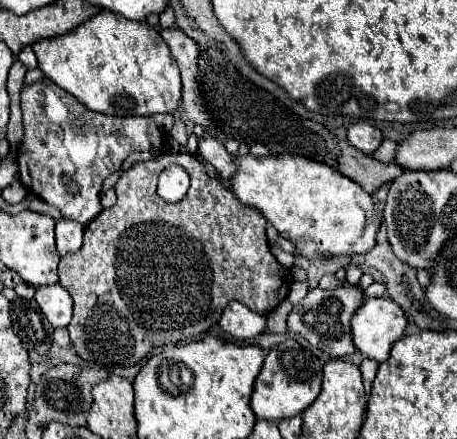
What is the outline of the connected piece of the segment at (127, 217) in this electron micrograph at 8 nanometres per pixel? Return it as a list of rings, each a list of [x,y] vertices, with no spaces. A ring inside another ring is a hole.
[[[171,153],[139,161],[121,175],[115,193],[117,203],[87,223],[81,249],[67,253],[59,263],[59,283],[71,293],[75,303],[67,329],[81,359],[107,369],[135,365],[155,349],[205,333],[219,321],[223,307],[233,299],[263,315],[287,297],[293,277],[269,251],[265,217],[241,205],[227,187],[207,175],[205,167],[193,155]],[[173,163],[187,169],[191,187],[181,201],[165,203],[157,195],[157,177],[161,169]]]

